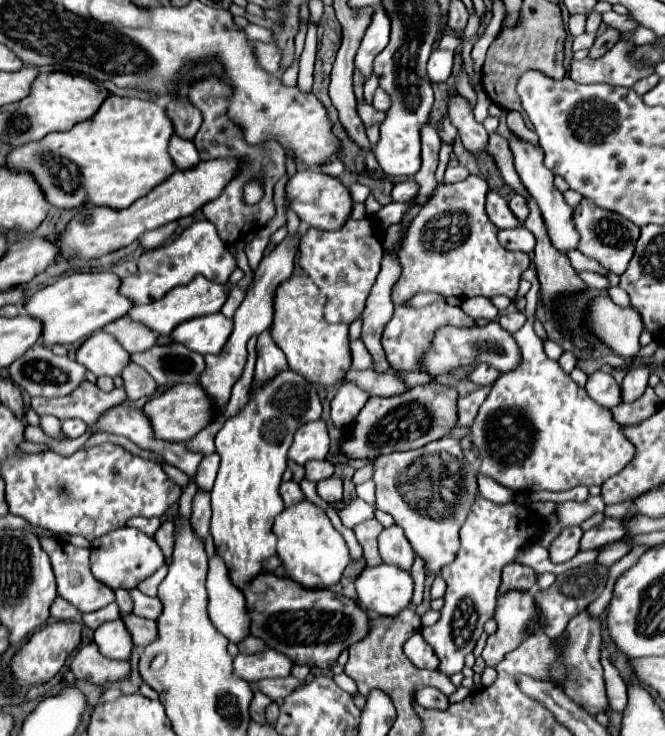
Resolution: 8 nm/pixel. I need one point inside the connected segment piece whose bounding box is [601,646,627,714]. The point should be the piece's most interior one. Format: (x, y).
(616, 690)

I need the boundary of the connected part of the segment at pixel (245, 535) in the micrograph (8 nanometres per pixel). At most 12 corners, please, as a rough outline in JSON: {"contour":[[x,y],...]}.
{"contour":[[293,370],[215,436],[211,536],[243,588],[275,554],[285,454],[321,418]]}

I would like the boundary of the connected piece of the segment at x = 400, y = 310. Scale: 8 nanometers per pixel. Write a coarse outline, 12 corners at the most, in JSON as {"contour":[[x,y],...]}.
{"contour":[[395,306],[383,330],[393,372],[421,371],[441,326],[471,328],[459,306]]}

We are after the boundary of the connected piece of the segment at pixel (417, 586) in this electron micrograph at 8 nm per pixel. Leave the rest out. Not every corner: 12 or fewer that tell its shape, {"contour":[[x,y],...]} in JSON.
{"contour":[[415,554],[410,574],[414,580],[412,605],[423,600],[425,570],[423,560]]}

